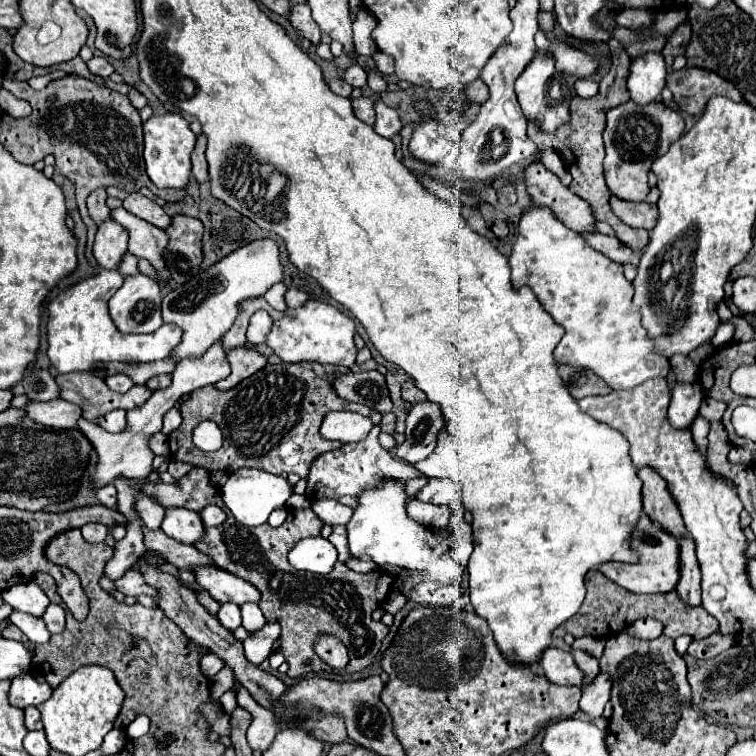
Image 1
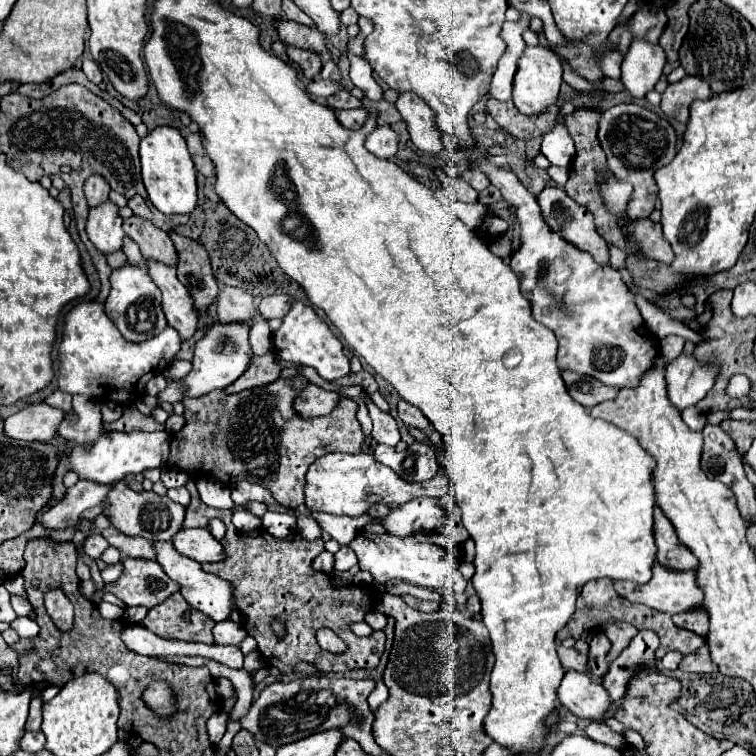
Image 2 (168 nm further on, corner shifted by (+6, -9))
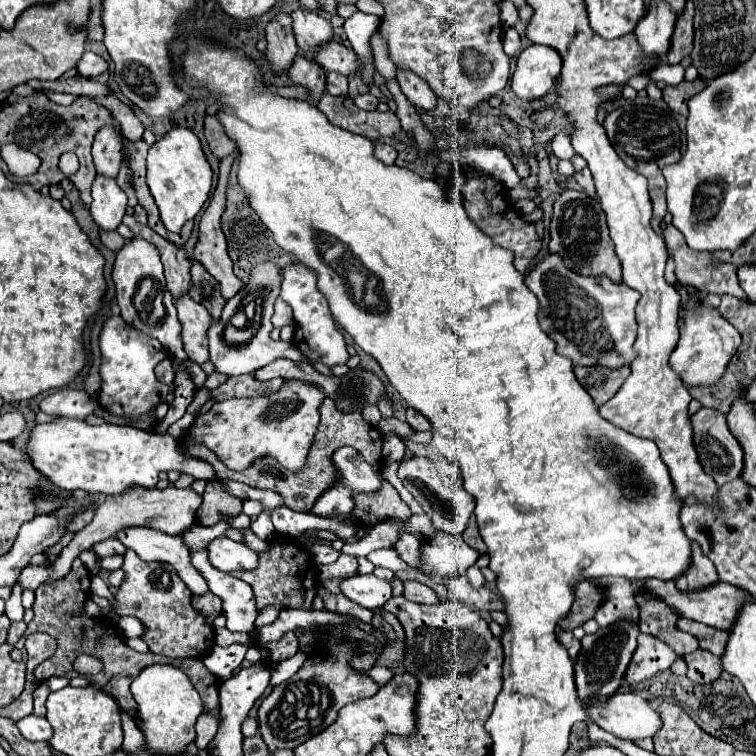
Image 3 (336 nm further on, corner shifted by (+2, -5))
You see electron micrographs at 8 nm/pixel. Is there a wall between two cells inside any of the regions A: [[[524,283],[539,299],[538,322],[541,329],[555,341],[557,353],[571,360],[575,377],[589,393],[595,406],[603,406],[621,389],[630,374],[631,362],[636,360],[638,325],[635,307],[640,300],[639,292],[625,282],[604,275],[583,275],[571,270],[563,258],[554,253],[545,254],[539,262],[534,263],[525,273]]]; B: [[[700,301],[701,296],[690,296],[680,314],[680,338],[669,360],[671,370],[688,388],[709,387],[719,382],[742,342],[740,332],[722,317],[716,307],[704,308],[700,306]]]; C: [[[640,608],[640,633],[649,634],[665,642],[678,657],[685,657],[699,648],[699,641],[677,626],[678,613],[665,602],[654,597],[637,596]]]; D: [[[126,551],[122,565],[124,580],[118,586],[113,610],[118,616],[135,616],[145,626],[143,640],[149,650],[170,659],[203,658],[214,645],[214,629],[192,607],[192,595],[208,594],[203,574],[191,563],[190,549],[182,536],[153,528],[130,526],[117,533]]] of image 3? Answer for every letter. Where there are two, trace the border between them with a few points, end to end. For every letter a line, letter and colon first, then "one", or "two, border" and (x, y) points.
A: two, border (629, 365), (626, 364), (616, 369), (595, 365), (574, 366)
B: one
C: one
D: two, border (126, 549), (133, 550), (145, 561), (163, 561), (168, 563), (192, 594)

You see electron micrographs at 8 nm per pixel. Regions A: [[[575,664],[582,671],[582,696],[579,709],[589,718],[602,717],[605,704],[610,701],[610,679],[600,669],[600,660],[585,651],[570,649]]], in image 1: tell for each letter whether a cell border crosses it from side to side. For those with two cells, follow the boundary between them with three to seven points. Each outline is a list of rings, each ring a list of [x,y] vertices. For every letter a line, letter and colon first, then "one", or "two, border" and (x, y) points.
A: two, border (601, 671), (591, 683), (582, 686)

